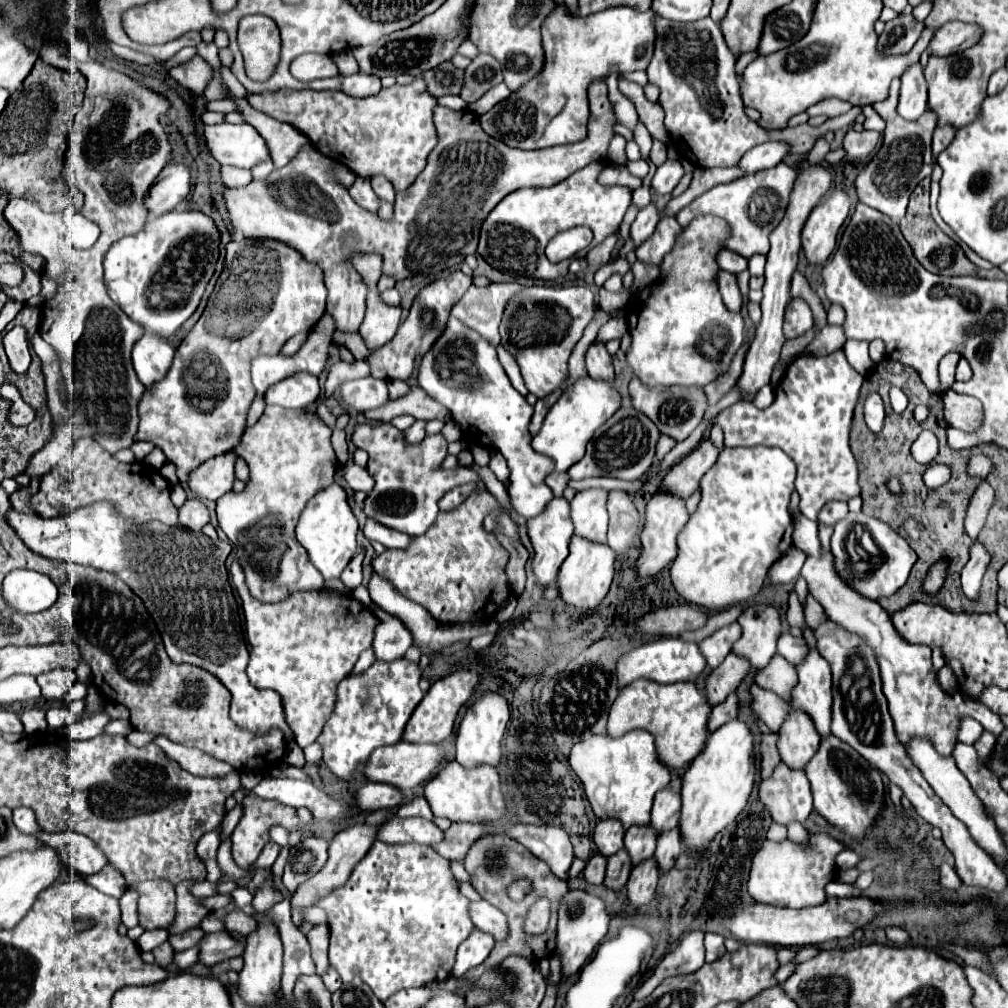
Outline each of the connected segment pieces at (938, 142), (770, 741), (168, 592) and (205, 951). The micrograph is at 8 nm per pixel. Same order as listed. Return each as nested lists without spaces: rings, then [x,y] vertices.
[[[938,127],[938,129],[934,131],[934,139],[932,139],[934,157],[936,157],[938,153],[942,153],[942,151],[950,145],[950,141],[954,139],[954,133],[956,133],[954,127]]]
[[[764,733],[762,739],[760,739],[760,755],[762,755],[760,775],[762,775],[762,779],[768,779],[770,773],[774,771],[774,767],[780,761],[780,755],[778,755],[778,749],[776,749],[776,739],[778,739],[776,733]]]
[[[98,501],[88,507],[80,507],[68,515],[62,517],[52,517],[44,519],[36,513],[18,513],[16,509],[10,509],[6,513],[6,523],[18,533],[18,537],[34,551],[40,555],[54,555],[60,561],[66,563],[76,563],[76,565],[88,565],[100,571],[110,571],[118,579],[122,579],[146,605],[148,613],[152,615],[166,651],[174,663],[190,663],[208,669],[214,673],[232,693],[232,721],[242,727],[250,729],[250,733],[264,735],[270,729],[280,729],[286,739],[294,739],[290,727],[286,727],[284,721],[284,709],[282,709],[282,699],[274,691],[264,691],[256,689],[246,675],[246,665],[248,665],[248,649],[240,625],[240,615],[238,615],[238,605],[232,593],[232,587],[228,583],[228,573],[226,573],[226,557],[230,553],[230,543],[224,543],[220,539],[212,541],[200,531],[186,531],[186,527],[170,527],[160,521],[150,521],[150,523],[130,523],[122,513],[112,503]]]
[[[224,929],[224,931],[218,931],[218,933],[204,935],[204,939],[198,943],[198,947],[200,947],[200,961],[204,965],[212,967],[218,961],[242,957],[244,941],[234,939],[232,931]]]

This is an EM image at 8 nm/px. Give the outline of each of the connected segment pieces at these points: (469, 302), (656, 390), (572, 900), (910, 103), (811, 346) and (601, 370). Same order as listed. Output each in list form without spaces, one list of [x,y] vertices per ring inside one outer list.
[[[492,283],[488,287],[472,285],[466,295],[452,307],[450,315],[460,319],[470,329],[478,331],[492,345],[500,343],[498,325],[504,307],[512,295],[522,289],[518,283]]]
[[[632,379],[630,395],[632,405],[644,415],[650,415],[658,429],[676,441],[684,441],[698,427],[708,407],[704,387],[646,387],[644,383],[638,383],[638,379]]]
[[[570,891],[564,897],[558,911],[558,935],[556,935],[556,955],[562,959],[564,979],[576,973],[588,961],[588,957],[604,939],[608,931],[608,923],[610,923],[610,913],[600,897],[590,895],[586,891]]]
[[[920,63],[910,65],[900,77],[900,81],[902,87],[898,99],[898,113],[908,121],[916,121],[928,109],[928,91],[922,65]]]
[[[824,325],[800,355],[814,355],[814,357],[828,355],[830,351],[840,349],[844,343],[846,337],[840,325]]]
[[[594,341],[586,351],[586,369],[588,369],[588,375],[594,379],[606,379],[606,381],[614,379],[612,357],[606,351],[604,341]]]

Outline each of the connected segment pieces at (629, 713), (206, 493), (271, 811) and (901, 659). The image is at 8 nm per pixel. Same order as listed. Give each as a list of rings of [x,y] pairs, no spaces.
[[[638,679],[632,685],[624,687],[612,703],[606,733],[610,737],[622,737],[628,731],[644,729],[656,741],[658,761],[662,761],[662,765],[670,769],[678,769],[690,763],[702,751],[708,735],[708,713],[710,707],[706,703],[706,697],[694,683],[660,685],[654,681]]]
[[[224,453],[202,463],[188,481],[188,489],[194,491],[200,499],[220,499],[228,493],[236,481],[234,475],[236,453]]]
[[[254,793],[244,797],[242,809],[244,809],[244,813],[242,813],[242,817],[240,817],[240,821],[238,821],[238,825],[234,829],[234,833],[232,833],[232,859],[242,869],[246,869],[250,863],[256,861],[256,857],[262,851],[262,847],[270,839],[268,833],[270,833],[270,829],[274,825],[282,825],[288,831],[292,831],[292,829],[296,829],[300,825],[300,819],[298,819],[294,807],[284,805],[280,801],[274,801],[274,799],[270,799],[270,801],[262,799],[258,795],[254,795]]]
[[[800,515],[794,519],[794,545],[806,553],[806,563],[802,567],[802,577],[808,581],[808,591],[814,595],[814,599],[824,607],[826,615],[846,627],[848,631],[854,631],[862,637],[866,637],[868,645],[876,651],[880,673],[882,673],[882,691],[890,705],[890,715],[894,719],[894,727],[898,733],[898,739],[906,743],[912,735],[926,735],[938,753],[952,755],[954,743],[956,743],[956,727],[960,715],[970,715],[976,721],[984,725],[984,729],[992,731],[994,735],[1000,735],[1004,725],[998,715],[994,715],[986,705],[980,701],[970,701],[962,693],[948,695],[940,689],[936,683],[936,673],[932,671],[930,663],[930,647],[924,645],[910,645],[904,639],[898,637],[890,615],[870,599],[862,599],[858,591],[852,587],[846,587],[842,579],[838,579],[838,573],[834,571],[834,559],[830,551],[822,549],[822,543],[818,539],[818,525],[816,521],[806,519]]]

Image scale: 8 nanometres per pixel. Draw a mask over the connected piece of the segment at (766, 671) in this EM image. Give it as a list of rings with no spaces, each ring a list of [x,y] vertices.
[[[774,655],[774,659],[756,673],[756,683],[762,689],[770,689],[776,695],[780,695],[782,699],[786,699],[790,697],[792,687],[798,683],[798,677],[796,677],[794,665],[786,663],[782,655]]]

